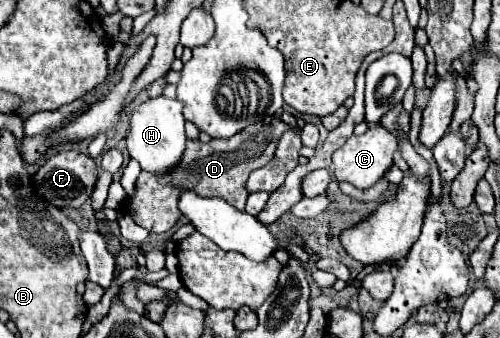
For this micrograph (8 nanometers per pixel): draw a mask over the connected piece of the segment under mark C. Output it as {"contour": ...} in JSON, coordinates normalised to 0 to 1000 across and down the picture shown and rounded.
{"contour":[[[768,373],[736,379],[724,402],[700,402],[696,420],[668,450],[664,503],[676,538],[700,538],[712,556],[740,556],[752,533],[760,533],[784,491],[784,456],[792,450],[796,420],[792,402],[772,391]]]}

